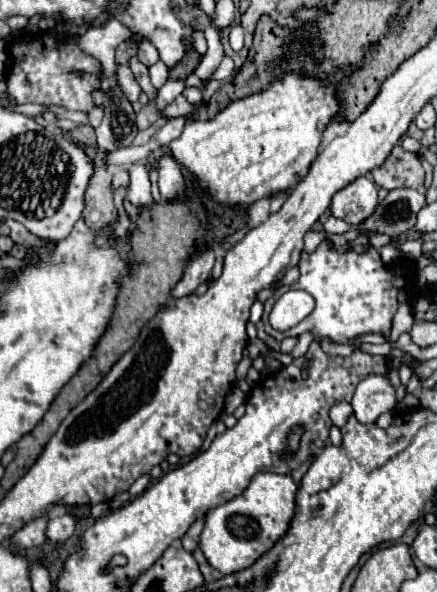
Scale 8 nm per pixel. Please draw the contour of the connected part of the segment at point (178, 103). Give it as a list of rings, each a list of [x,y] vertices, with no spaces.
[[[178,95],[164,111],[162,111],[162,115],[164,117],[168,117],[168,119],[172,119],[172,117],[180,117],[180,115],[188,115],[192,111],[192,105],[186,101],[186,97],[184,95]]]

